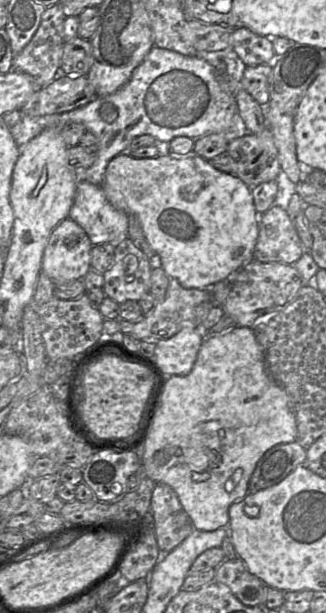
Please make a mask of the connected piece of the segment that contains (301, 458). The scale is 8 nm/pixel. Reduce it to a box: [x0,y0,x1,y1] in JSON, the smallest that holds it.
[248,442,307,494]

